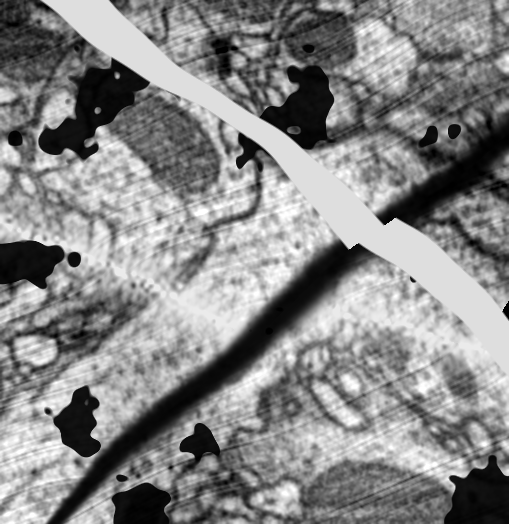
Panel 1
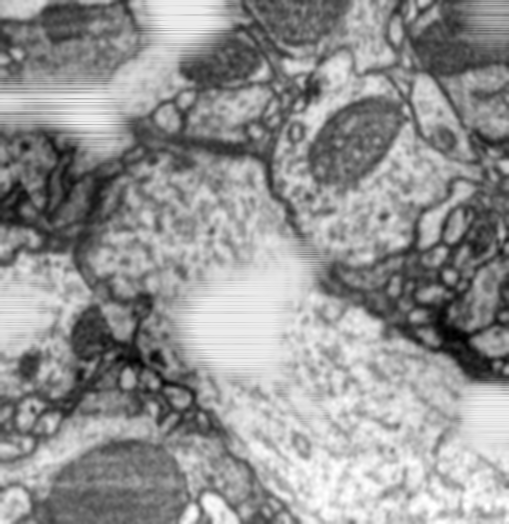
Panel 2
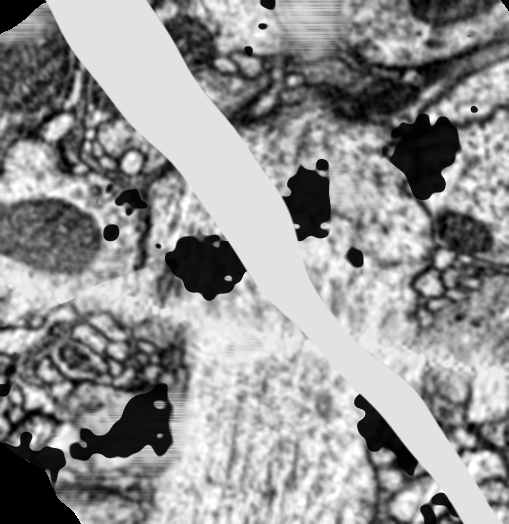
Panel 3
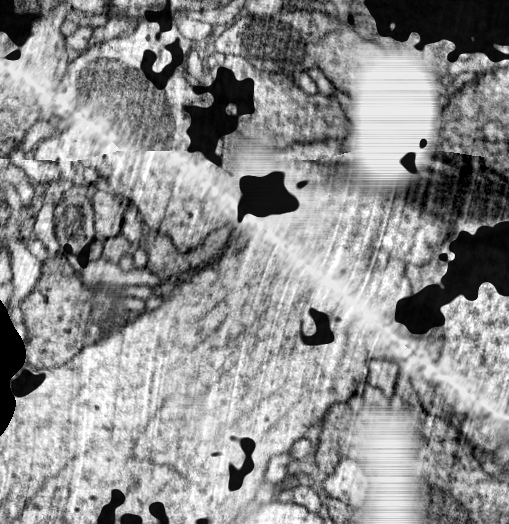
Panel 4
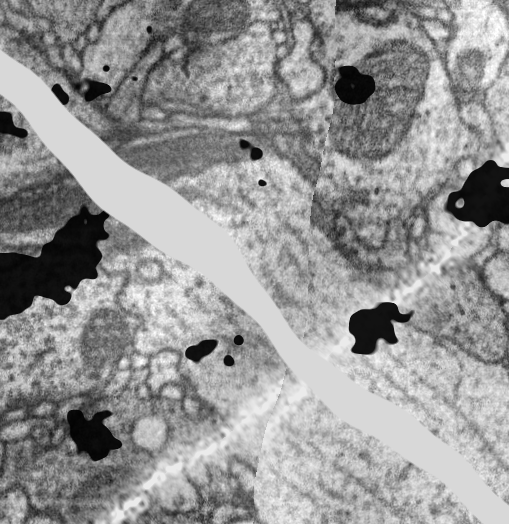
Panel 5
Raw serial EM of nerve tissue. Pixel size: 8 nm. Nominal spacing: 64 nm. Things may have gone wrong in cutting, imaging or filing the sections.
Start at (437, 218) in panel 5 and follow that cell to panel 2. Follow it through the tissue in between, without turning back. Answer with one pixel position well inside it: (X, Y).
(462, 217)

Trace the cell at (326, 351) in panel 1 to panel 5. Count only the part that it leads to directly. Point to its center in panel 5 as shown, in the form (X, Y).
(162, 371)

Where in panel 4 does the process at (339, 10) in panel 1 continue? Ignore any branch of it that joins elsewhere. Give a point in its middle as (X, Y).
(258, 4)

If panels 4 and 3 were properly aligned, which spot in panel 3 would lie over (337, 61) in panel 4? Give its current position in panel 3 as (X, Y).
(240, 31)

